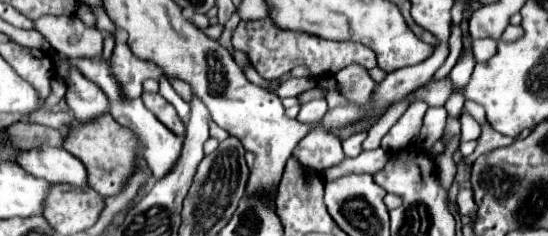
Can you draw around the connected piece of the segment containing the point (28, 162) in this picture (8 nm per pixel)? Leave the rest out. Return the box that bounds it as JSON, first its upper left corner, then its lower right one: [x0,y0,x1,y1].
[18,146,88,190]

